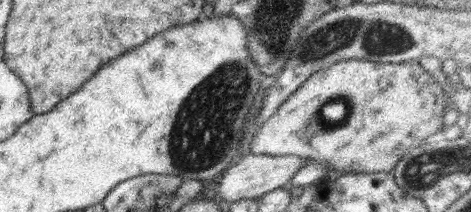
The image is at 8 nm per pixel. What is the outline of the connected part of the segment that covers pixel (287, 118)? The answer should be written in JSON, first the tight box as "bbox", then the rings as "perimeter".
{"bbox":[250,59,447,173],"perimeter":[[[348,59],[345,61],[338,61],[329,67],[318,70],[309,76],[299,87],[294,91],[283,103],[280,105],[274,116],[269,118],[264,123],[252,140],[250,144],[250,152],[252,154],[266,154],[268,156],[298,156],[307,162],[315,160],[320,164],[329,164],[328,171],[332,172],[346,172],[346,173],[360,173],[366,172],[388,172],[400,162],[400,158],[412,148],[418,148],[429,143],[434,135],[437,136],[438,130],[444,126],[444,106],[446,106],[447,93],[440,83],[436,83],[434,78],[422,68],[420,63],[415,61],[405,61],[402,63],[377,63],[362,59]]]}

